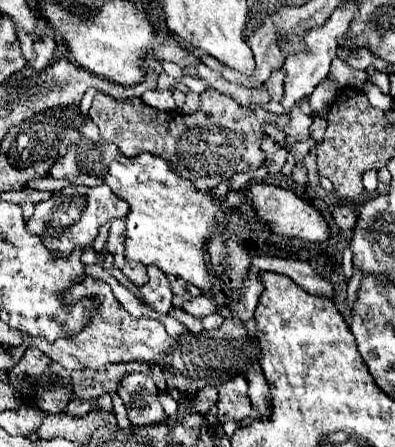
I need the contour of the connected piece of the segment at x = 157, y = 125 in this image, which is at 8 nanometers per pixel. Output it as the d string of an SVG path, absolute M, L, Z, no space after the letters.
M215 90L201 94L201 106L193 114L179 110L161 112L143 104L139 98L125 102L107 94L95 94L89 118L97 124L101 140L113 142L123 156L133 158L143 152L161 156L183 178L191 178L199 190L211 190L237 172L259 168L265 162L261 150L261 140L267 136L265 126L277 124L277 114L263 108L241 108L235 100Z

